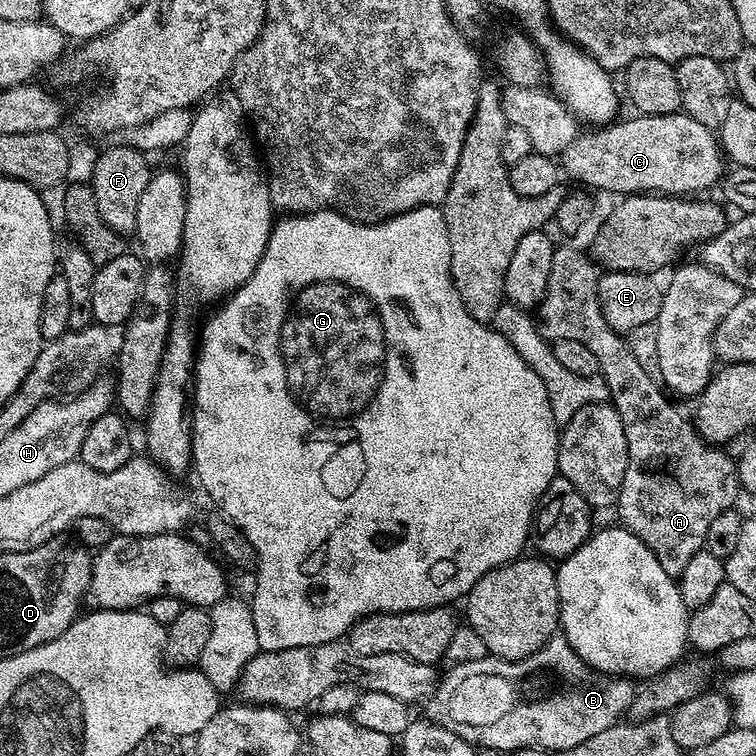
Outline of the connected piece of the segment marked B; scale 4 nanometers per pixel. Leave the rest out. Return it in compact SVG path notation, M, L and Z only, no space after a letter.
M557 634L548 639L548 643L541 646L537 652L530 654L521 660L510 660L499 665L501 668L497 672L476 672L480 670L464 670L461 676L448 676L439 681L432 696L427 698L426 712L427 719L433 720L435 724L442 725L443 728L451 728L454 734L458 734L466 742L470 742L476 748L493 748L494 750L506 750L509 754L516 748L522 746L538 746L548 749L549 753L559 754L562 750L570 750L586 738L594 738L594 734L602 734L610 725L617 723L621 719L620 714L632 707L632 699L636 696L637 685L626 676L611 676L608 672L600 672L596 668L589 666L570 646L570 642L563 634Z

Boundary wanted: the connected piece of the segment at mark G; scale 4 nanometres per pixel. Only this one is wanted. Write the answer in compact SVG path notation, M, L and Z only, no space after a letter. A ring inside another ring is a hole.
M425 206L425 207L423 207L423 208L415 208L415 209L414 209L414 210L410 210L410 211L409 211L409 212L403 212L403 213L402 213L402 214L398 214L398 215L397 215L397 216L390 216L390 217L388 217L388 219L386 219L386 220L382 220L382 221L379 221L379 222L357 222L357 221L355 221L355 220L352 220L352 219L350 219L350 218L349 218L349 216L344 216L344 215L342 215L342 214L341 214L341 213L340 213L340 212L334 212L334 211L331 211L331 210L321 210L321 211L318 211L318 212L301 212L301 213L299 213L299 214L288 214L288 215L285 215L285 216L284 216L284 217L283 217L283 218L280 218L280 219L277 219L277 220L276 220L276 221L275 221L275 223L273 223L273 226L272 226L272 233L271 233L271 234L270 234L270 238L269 238L269 239L268 239L268 245L267 245L267 246L266 246L266 250L265 250L265 251L264 251L264 253L263 253L263 254L262 254L262 258L261 258L261 259L260 259L260 261L259 261L259 262L258 262L258 266L257 266L257 267L256 267L256 269L255 269L255 270L254 270L254 274L253 274L253 275L252 275L252 276L251 276L251 277L250 277L250 278L249 278L249 280L247 280L247 282L245 282L245 284L242 284L242 285L240 285L240 287L239 287L239 288L237 288L237 289L236 289L236 291L235 291L235 292L233 292L233 293L231 293L231 295L229 295L229 296L228 296L228 297L227 297L227 299L225 299L225 300L224 300L224 301L223 301L223 304L224 304L224 309L222 309L222 310L221 310L221 312L216 312L216 313L214 313L214 314L213 314L213 316L212 316L212 317L210 317L210 318L209 318L209 320L208 320L208 325L206 325L206 326L205 326L205 328L204 328L204 333L202 333L202 334L201 334L201 333L199 333L199 336L198 336L198 355L197 355L197 358L196 358L196 362L195 362L195 365L194 365L194 383L193 383L193 385L192 385L192 387L191 387L191 389L190 389L190 419L191 419L191 421L192 421L192 464L193 464L193 465L194 465L194 472L195 472L195 468L196 468L196 476L197 476L197 478L198 478L198 479L200 479L200 484L201 484L201 486L202 486L202 487L204 487L204 488L205 488L205 490L206 490L206 491L208 491L208 496L209 496L209 498L210 498L210 499L212 499L212 500L216 500L216 504L217 504L217 505L215 505L215 507L216 507L216 508L217 508L217 509L219 509L219 511L220 511L220 512L221 512L221 513L223 513L223 515L224 515L224 516L226 516L226 517L228 517L228 518L229 518L229 519L230 519L230 520L231 520L231 522L232 522L232 524L233 524L233 525L234 525L234 526L236 526L236 527L238 527L238 528L240 528L240 530L241 530L241 532L242 532L242 534L244 534L244 535L245 535L245 536L246 536L246 538L248 538L248 539L249 539L249 542L250 542L250 545L252 545L252 547L253 547L253 548L254 548L254 550L255 550L255 551L256 551L256 563L255 563L255 567L254 567L254 574L256 574L256 589L254 589L254 590L253 590L253 592L252 592L252 596L251 596L251 595L250 595L250 603L251 603L251 606L252 606L252 613L253 613L253 614L254 614L254 630L258 630L258 646L259 646L259 647L260 647L260 651L262 651L262 652L264 652L264 651L276 651L276 650L284 650L284 649L285 649L285 648L286 648L286 647L296 647L296 646L316 646L316 645L318 645L318 643L328 643L328 642L330 642L330 641L331 641L331 640L334 640L334 641L339 641L339 640L340 640L340 639L341 639L341 637L343 637L343 636L344 636L344 635L345 635L345 633L347 633L347 631L348 631L348 629L349 629L349 628L351 628L351 627L352 627L352 625L353 625L353 624L355 624L355 623L356 623L356 621L358 621L358 620L361 620L361 619L362 619L362 618L363 618L363 616L369 616L369 615L370 615L370 614L374 614L374 613L375 613L375 612L417 612L417 611L418 611L418 610L422 610L422 609L423 609L423 608L439 608L439 607L441 607L441 606L448 606L448 605L451 605L451 604L452 604L452 603L453 603L453 602L452 602L452 601L451 601L451 600L456 600L456 599L458 599L458 598L459 598L459 596L460 596L460 599L461 599L461 598L464 598L464 597L467 597L467 594L468 594L468 592L469 592L469 591L470 591L470 589L472 589L472 587L474 587L474 586L475 586L475 584L476 584L476 583L477 583L477 582L478 582L478 578L482 578L482 577L483 577L483 576L484 576L484 575L485 575L485 574L486 574L486 573L487 573L487 572L489 572L489 571L490 571L490 570L494 570L494 569L495 569L495 568L500 568L500 567L501 567L501 566L503 566L503 564L509 564L509 562L510 562L510 561L512 561L512 560L515 560L515 559L517 559L517 557L519 557L519 556L520 556L520 555L521 555L521 553L523 553L523 552L520 552L520 551L522 551L522 550L523 550L523 548L524 548L524 543L526 543L526 542L527 542L527 543L529 543L529 540L530 540L530 529L531 529L531 527L532 527L532 517L533 517L533 515L534 515L534 505L535 505L535 504L536 504L536 503L537 503L537 501L539 501L539 499L540 499L540 495L542 495L542 493L544 493L544 491L545 491L545 490L546 490L546 486L550 486L550 482L551 482L551 481L552 481L552 479L553 479L553 478L554 478L554 477L556 477L556 476L557 476L557 475L558 475L558 450L559 450L559 449L560 449L560 432L559 432L559 431L558 431L558 425L557 425L557 422L556 422L556 419L555 419L555 418L554 418L554 410L550 410L550 398L549 398L549 397L548 397L548 395L547 395L547 394L546 394L546 386L542 386L542 378L538 378L538 374L534 374L534 370L530 370L530 366L526 366L526 362L522 362L522 354L518 354L518 350L514 350L514 346L510 346L510 342L506 342L506 338L502 338L502 334L498 334L498 333L497 333L497 332L496 332L496 330L495 330L495 328L493 328L493 327L491 327L491 326L489 326L489 325L488 325L488 324L487 324L487 323L485 323L485 321L483 321L483 320L476 320L476 319L474 319L474 317L472 317L472 316L471 316L471 314L469 314L469 313L468 313L468 311L467 311L467 310L466 310L466 306L465 306L465 305L464 305L464 303L463 303L463 302L462 302L462 298L461 298L461 297L460 297L460 295L459 295L459 294L458 294L458 290L457 290L457 289L456 289L456 287L455 287L455 286L454 286L454 282L453 282L453 281L452 281L452 271L451 271L451 270L450 270L450 242L449 242L449 241L448 241L448 238L447 238L447 235L446 235L446 216L445 216L445 213L444 213L444 212L443 212L443 211L441 211L441 209L440 209L440 208L439 208L439 207L436 207L436 206Z

